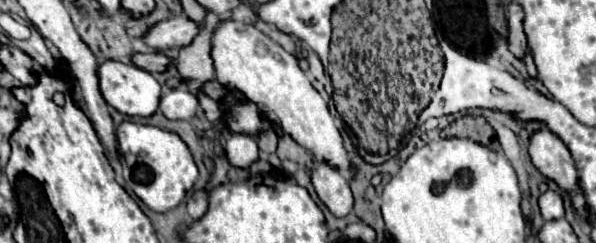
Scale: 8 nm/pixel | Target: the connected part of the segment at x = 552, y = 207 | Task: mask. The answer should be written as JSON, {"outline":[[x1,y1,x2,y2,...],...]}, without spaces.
{"outline":[[546,191,540,195,540,211,546,221,564,217,564,197,556,191]]}

